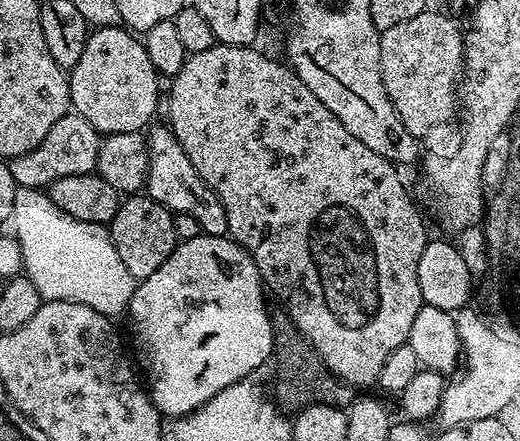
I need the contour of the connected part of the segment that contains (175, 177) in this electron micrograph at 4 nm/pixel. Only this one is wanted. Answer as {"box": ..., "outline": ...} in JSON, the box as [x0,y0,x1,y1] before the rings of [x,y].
{"box":[145,125,227,235],"outline":[[[163,125],[157,128],[152,135],[146,136],[146,141],[149,169],[145,194],[153,201],[165,205],[172,213],[189,213],[192,217],[197,217],[203,234],[227,235],[225,205],[221,205],[217,193],[213,193],[213,189],[209,189],[205,181],[201,181],[197,169],[193,169],[193,161],[185,157],[185,149],[181,149],[170,126]]]}

